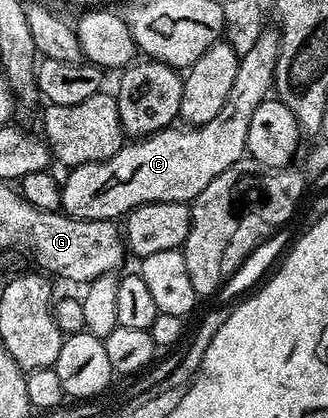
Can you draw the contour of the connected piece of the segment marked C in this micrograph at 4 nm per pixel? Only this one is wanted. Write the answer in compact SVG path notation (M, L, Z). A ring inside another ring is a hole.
M264 31L251 51L239 57L235 71L235 83L231 83L231 95L227 95L227 103L223 103L223 111L211 119L211 123L203 123L192 127L170 127L152 133L150 137L130 140L121 146L111 159L99 163L83 163L72 166L69 173L61 181L60 212L77 220L107 220L124 218L133 209L147 203L183 202L188 204L198 193L215 179L215 175L223 175L231 163L241 160L247 153L247 127L251 127L251 115L255 115L255 107L270 96L274 88L273 72L277 66L279 55L279 37L276 32Z

